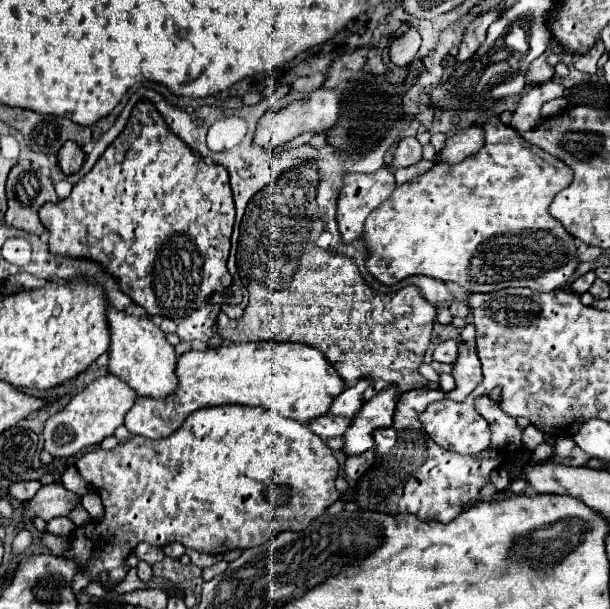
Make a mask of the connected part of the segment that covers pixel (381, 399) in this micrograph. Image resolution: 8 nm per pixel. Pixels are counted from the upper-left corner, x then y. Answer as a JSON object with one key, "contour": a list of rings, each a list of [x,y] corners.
{"contour":[[[388,386],[382,392],[378,392],[372,400],[364,402],[364,406],[360,408],[358,414],[354,414],[352,424],[348,426],[348,430],[342,436],[344,438],[342,452],[346,456],[364,454],[366,450],[374,446],[374,438],[370,434],[376,428],[392,426],[392,416],[394,416],[398,398],[400,396],[396,394],[396,388]]]}

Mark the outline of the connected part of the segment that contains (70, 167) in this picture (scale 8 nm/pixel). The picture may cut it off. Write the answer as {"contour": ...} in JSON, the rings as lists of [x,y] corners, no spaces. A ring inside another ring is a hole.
{"contour":[[[66,142],[58,152],[58,166],[62,174],[76,174],[84,164],[84,152],[78,148],[76,142]]]}

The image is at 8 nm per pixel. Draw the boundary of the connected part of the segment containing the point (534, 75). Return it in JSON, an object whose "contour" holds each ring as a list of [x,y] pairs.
{"contour":[[[542,54],[536,60],[532,60],[532,64],[526,72],[526,82],[528,84],[540,84],[546,80],[552,80],[552,76],[554,76],[554,68],[548,64],[546,54]]]}

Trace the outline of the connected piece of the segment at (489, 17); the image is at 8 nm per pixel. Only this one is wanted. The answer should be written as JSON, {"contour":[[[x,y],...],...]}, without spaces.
{"contour":[[[490,8],[490,10],[482,12],[474,22],[468,24],[468,28],[466,28],[466,32],[464,32],[464,40],[460,42],[460,52],[458,52],[458,56],[456,56],[458,62],[468,60],[468,58],[476,52],[476,48],[480,48],[480,44],[482,44],[484,38],[486,38],[488,26],[490,26],[498,16],[500,16],[500,8]]]}

